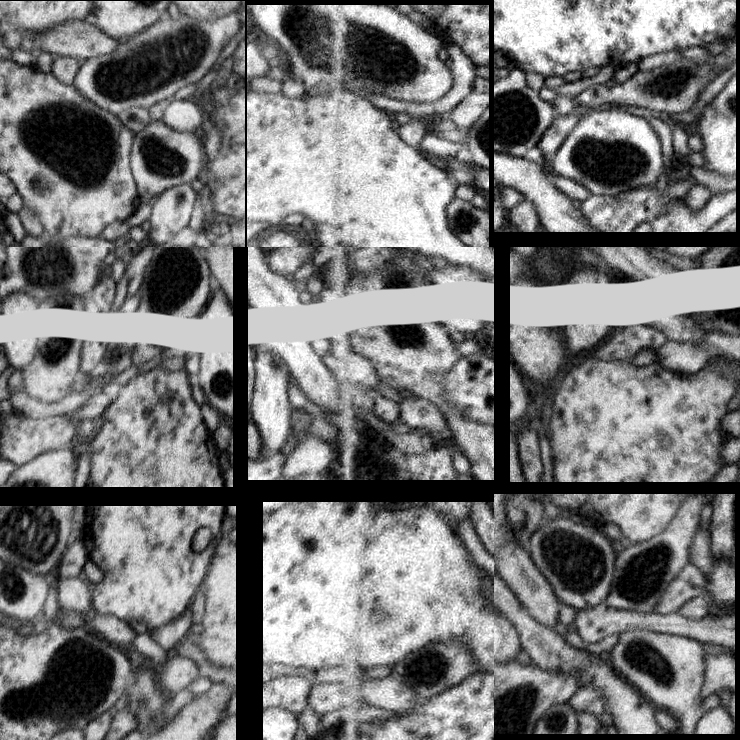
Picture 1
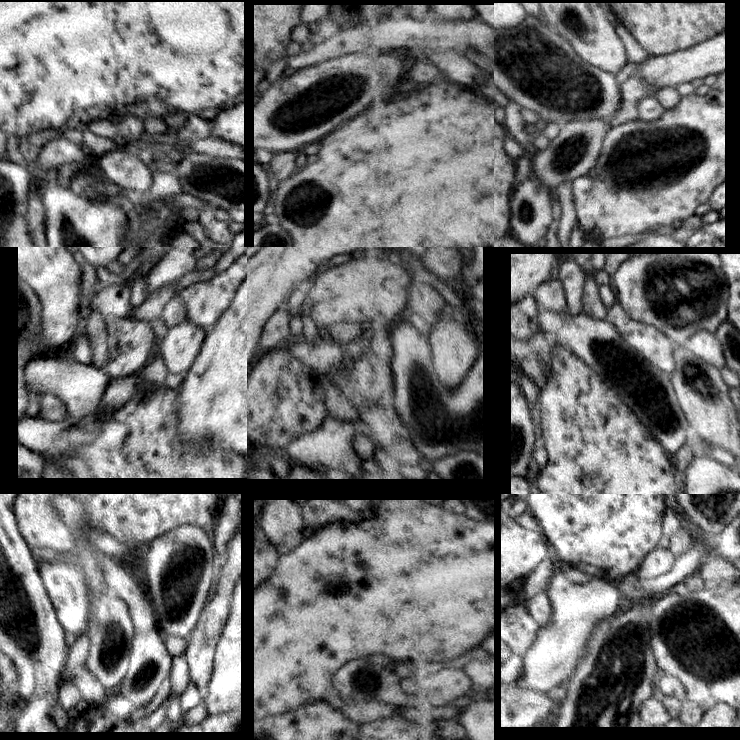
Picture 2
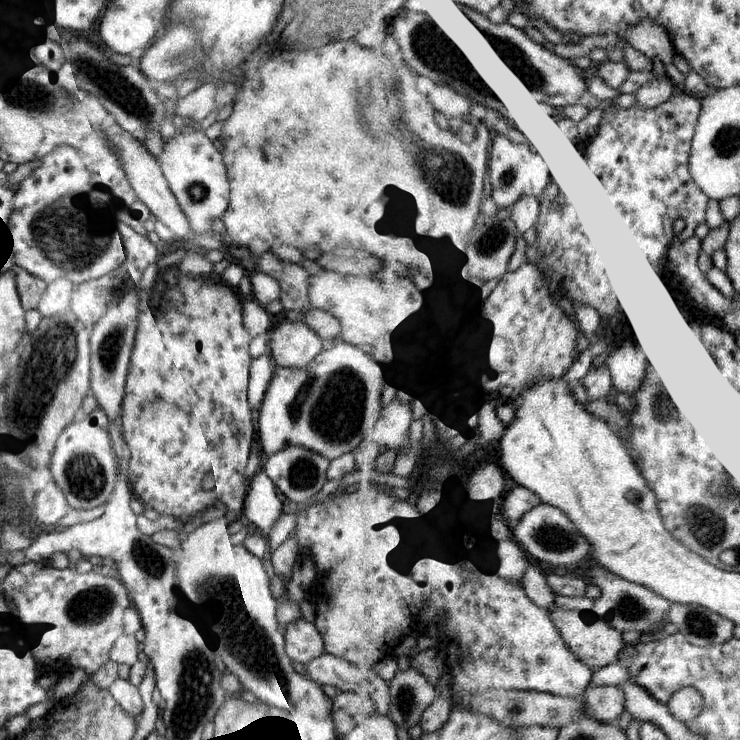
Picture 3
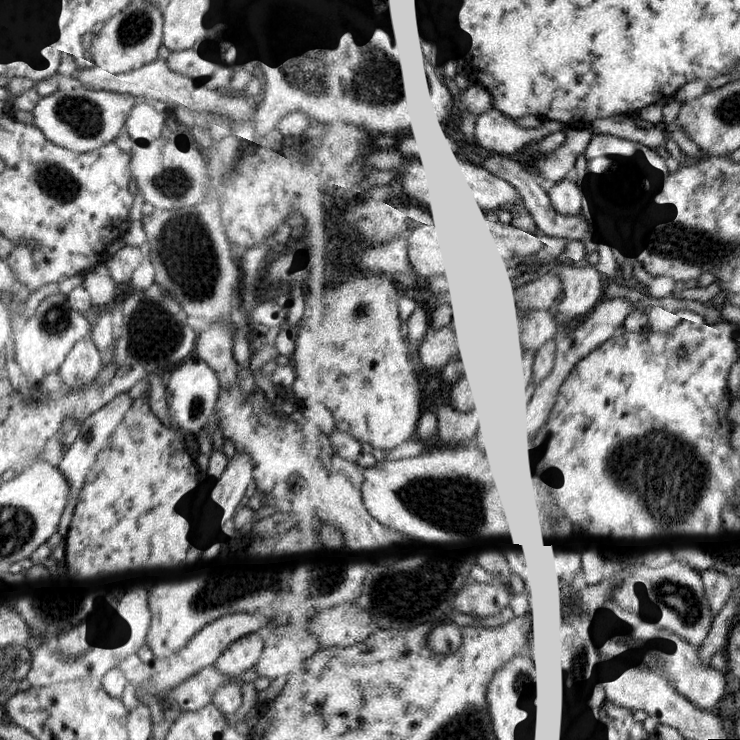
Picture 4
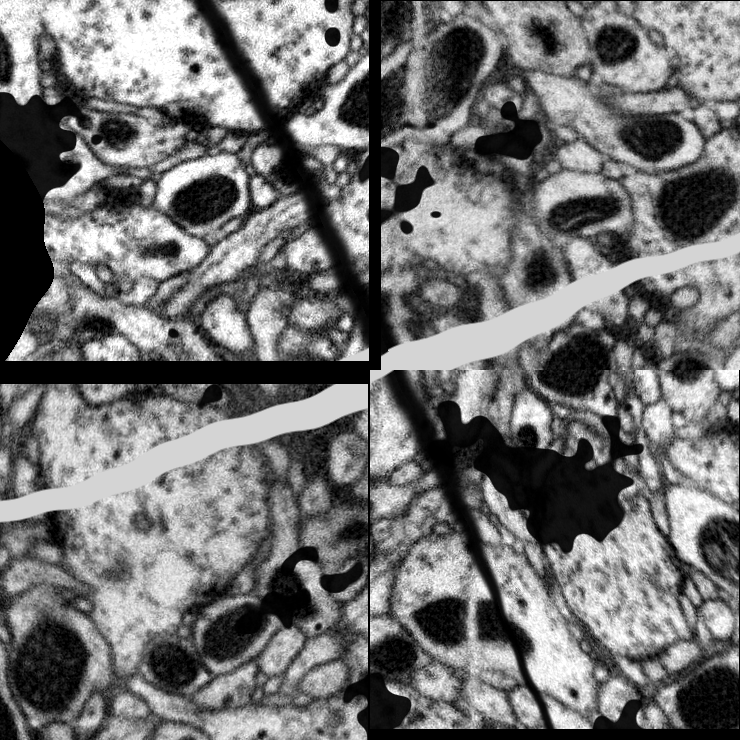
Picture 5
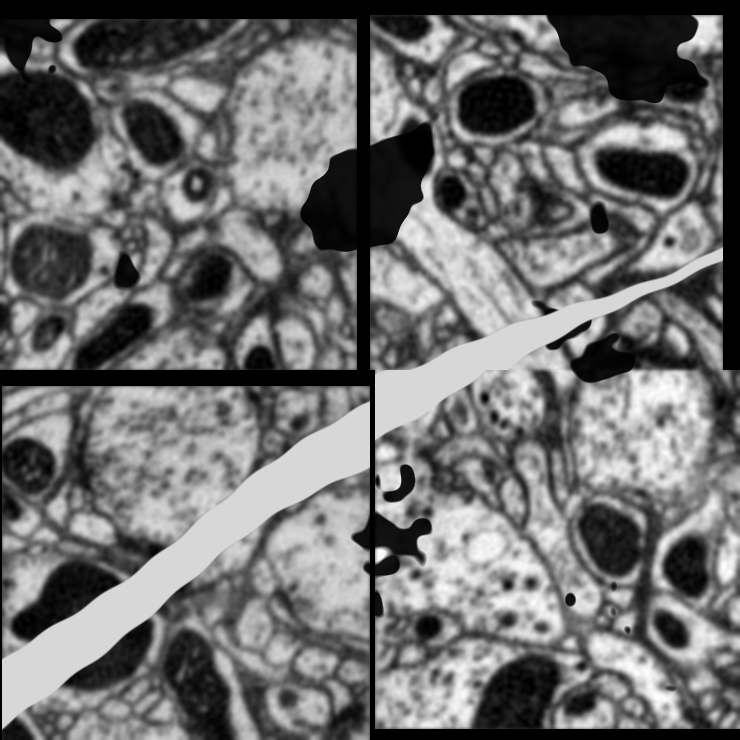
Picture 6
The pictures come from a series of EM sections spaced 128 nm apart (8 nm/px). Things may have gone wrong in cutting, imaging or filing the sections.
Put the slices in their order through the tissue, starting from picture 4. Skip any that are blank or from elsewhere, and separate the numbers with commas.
4, 5, 1, 6, 2, 3

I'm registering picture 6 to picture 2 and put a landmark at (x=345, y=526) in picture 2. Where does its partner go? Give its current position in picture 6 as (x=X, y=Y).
(x=466, y=498)

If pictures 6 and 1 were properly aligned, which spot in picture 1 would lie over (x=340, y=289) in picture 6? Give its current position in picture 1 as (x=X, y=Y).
(x=314, y=274)

